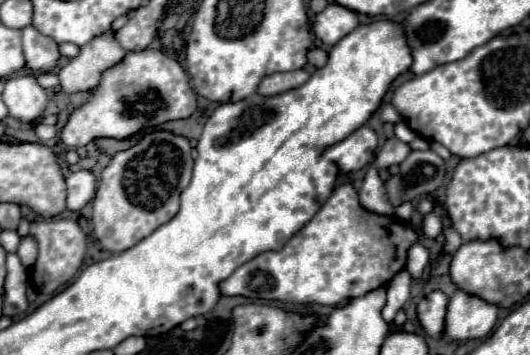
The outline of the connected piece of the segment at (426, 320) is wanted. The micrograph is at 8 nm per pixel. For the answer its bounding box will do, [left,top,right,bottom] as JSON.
[418,292,448,338]

